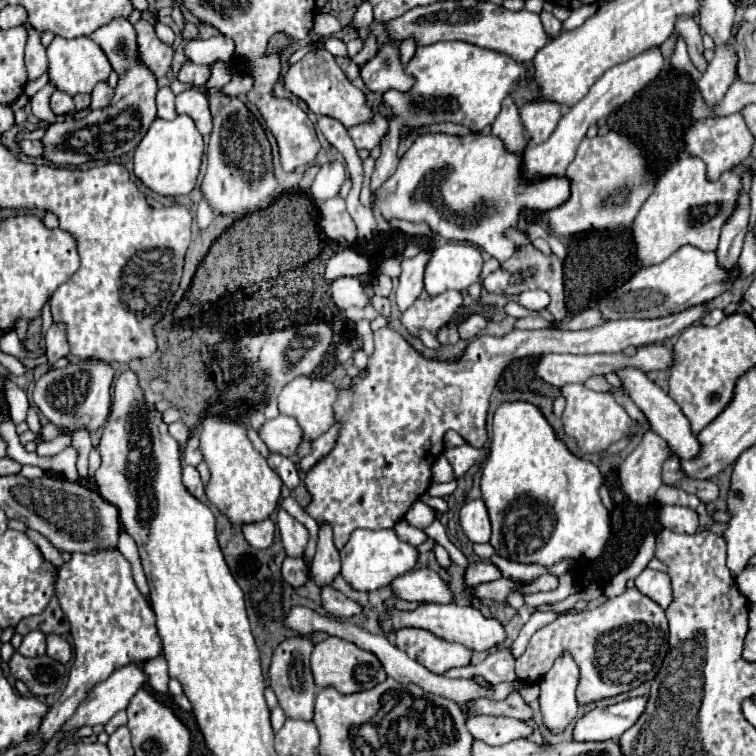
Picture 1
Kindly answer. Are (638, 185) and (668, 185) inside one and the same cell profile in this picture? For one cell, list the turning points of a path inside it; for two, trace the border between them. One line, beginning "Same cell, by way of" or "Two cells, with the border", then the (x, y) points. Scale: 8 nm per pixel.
Two cells, with the border (631, 228), (645, 200), (653, 193), (658, 178)

